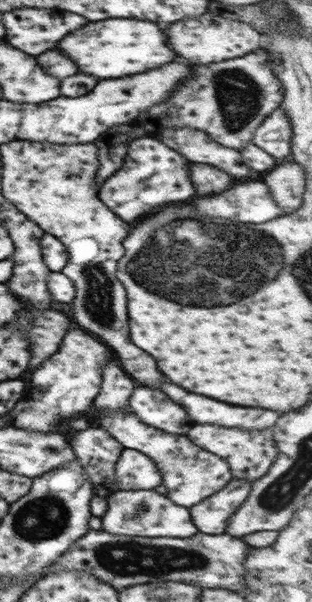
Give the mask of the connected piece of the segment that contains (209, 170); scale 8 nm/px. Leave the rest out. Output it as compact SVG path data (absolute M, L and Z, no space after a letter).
M190 162L189 176L198 196L217 195L234 185L233 176L228 176L227 172L212 165Z

